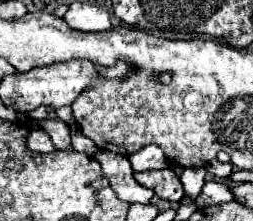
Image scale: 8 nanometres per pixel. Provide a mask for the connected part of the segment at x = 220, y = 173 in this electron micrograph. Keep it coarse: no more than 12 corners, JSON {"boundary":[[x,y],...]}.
{"boundary":[[216,158],[206,166],[209,173],[219,178],[228,177],[233,167]]}

